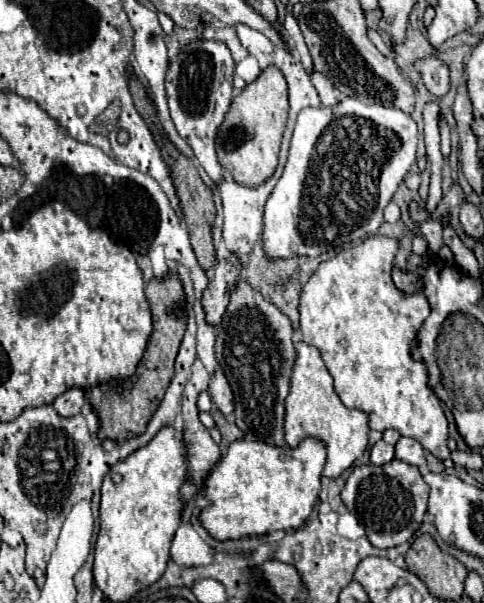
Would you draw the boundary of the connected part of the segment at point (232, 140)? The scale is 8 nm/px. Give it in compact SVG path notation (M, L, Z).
M268 66L262 74L234 96L230 110L216 134L216 152L220 164L242 186L260 186L278 166L278 150L288 118L288 84L276 66Z

